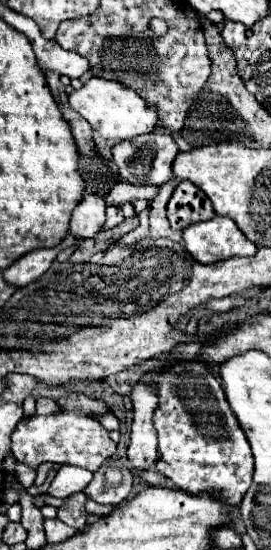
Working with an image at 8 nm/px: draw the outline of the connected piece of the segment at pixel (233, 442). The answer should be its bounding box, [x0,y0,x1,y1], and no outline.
[144,362,254,506]

